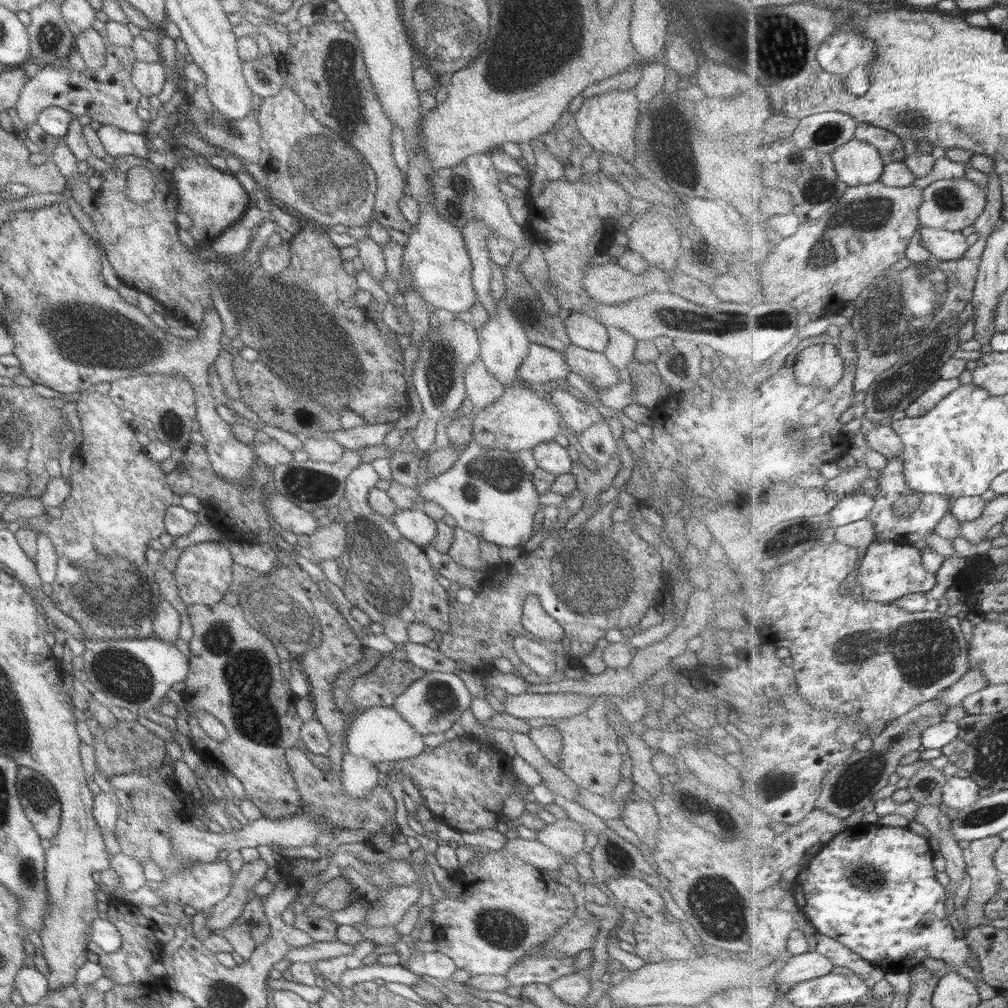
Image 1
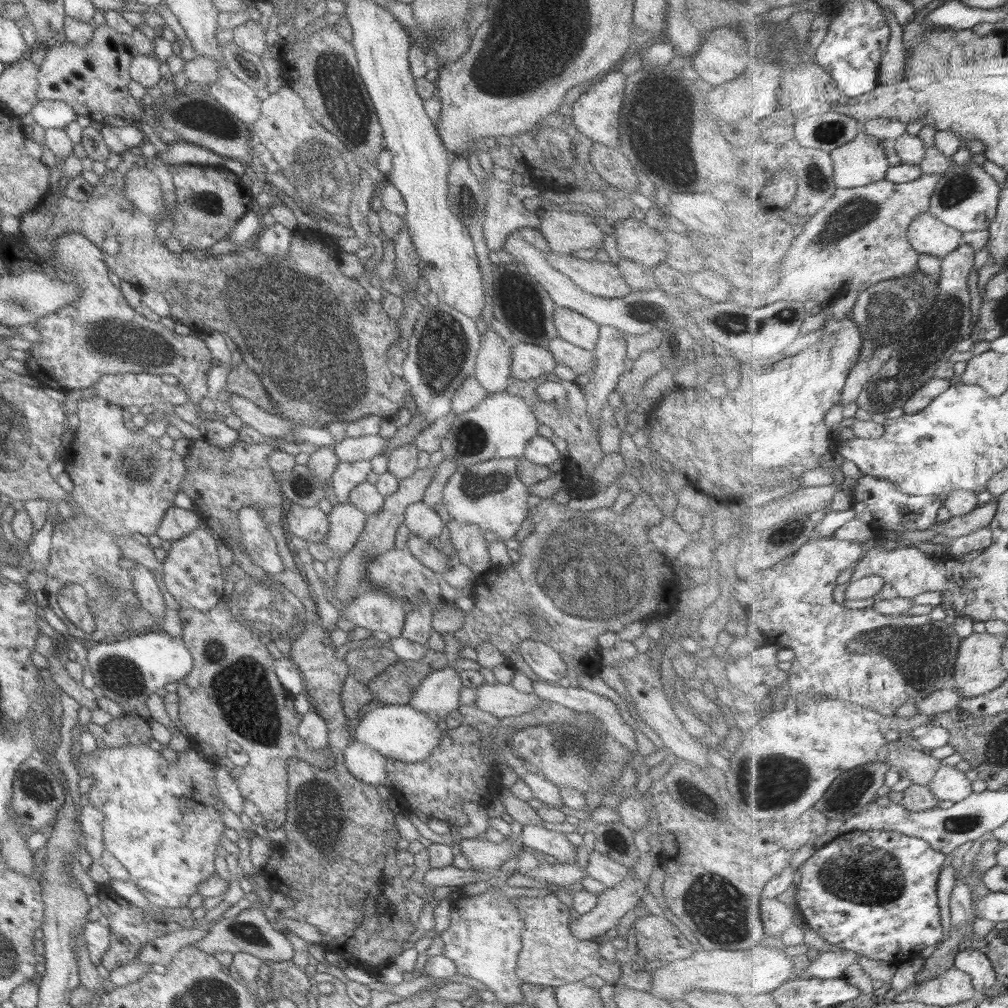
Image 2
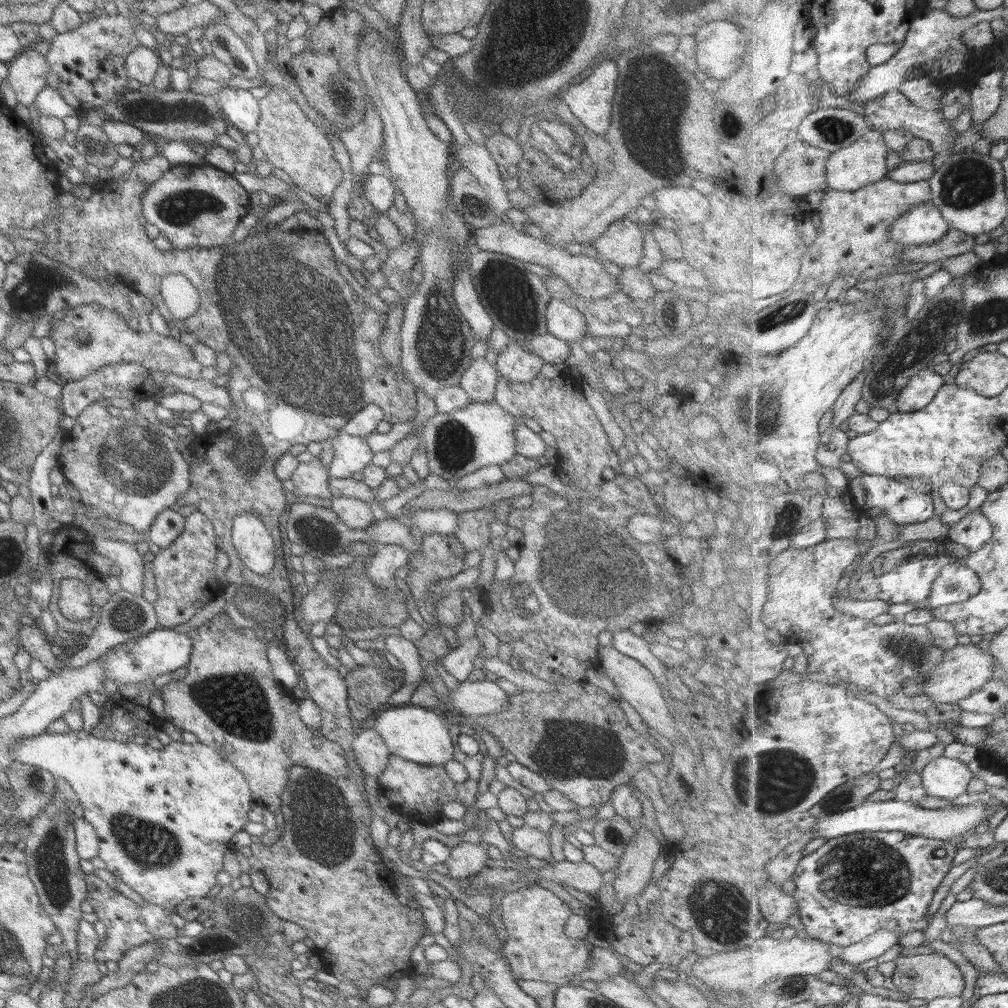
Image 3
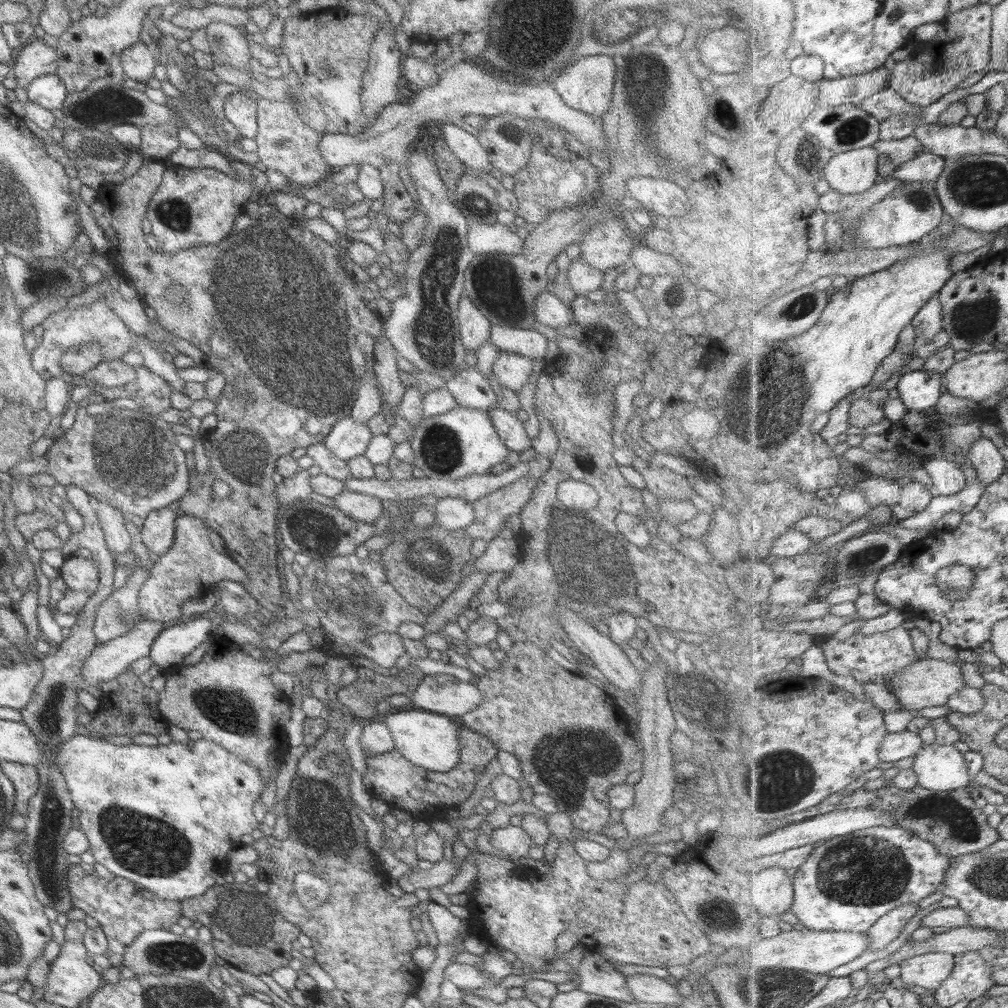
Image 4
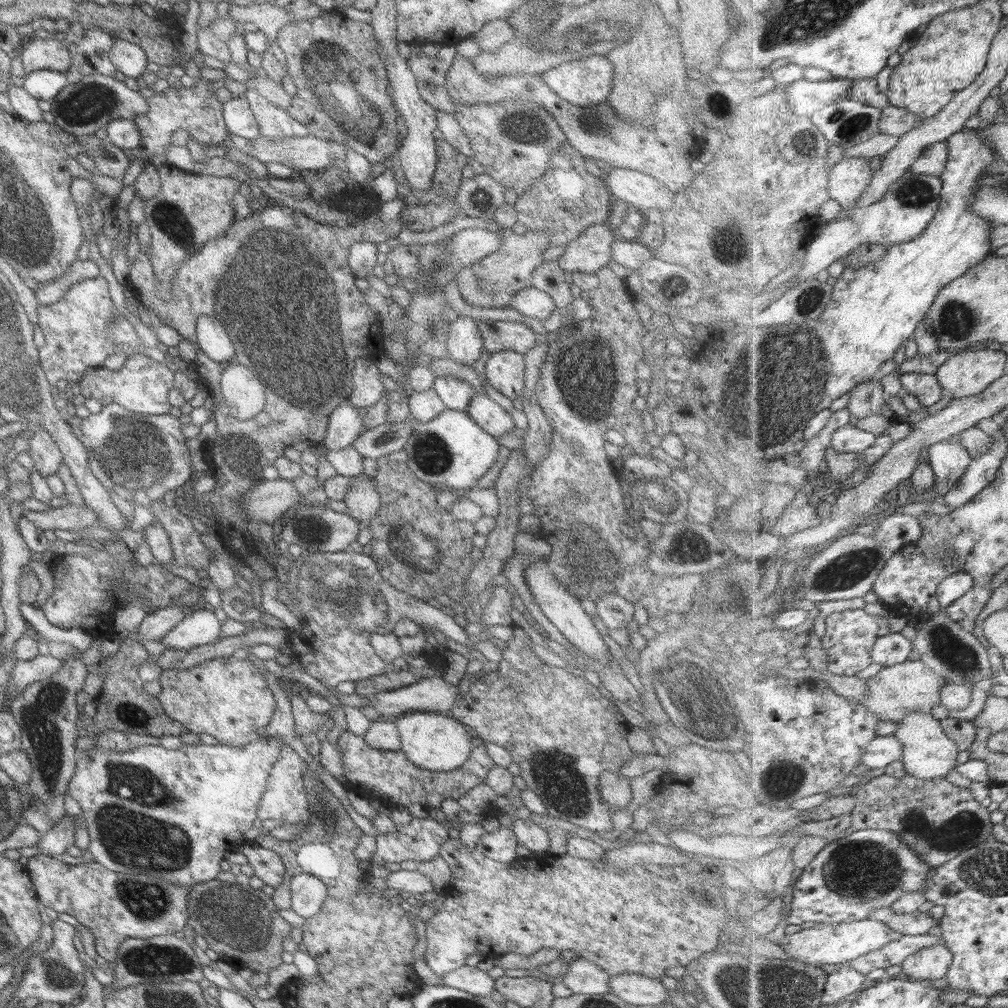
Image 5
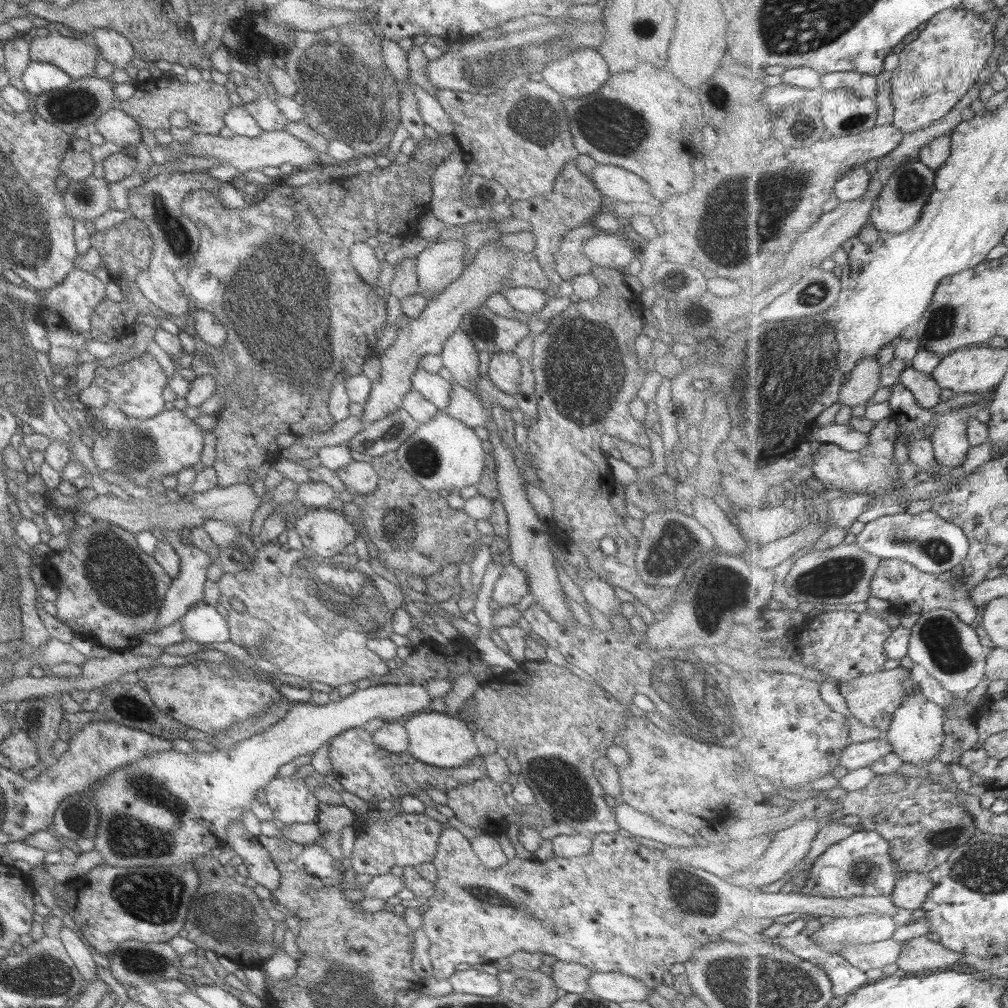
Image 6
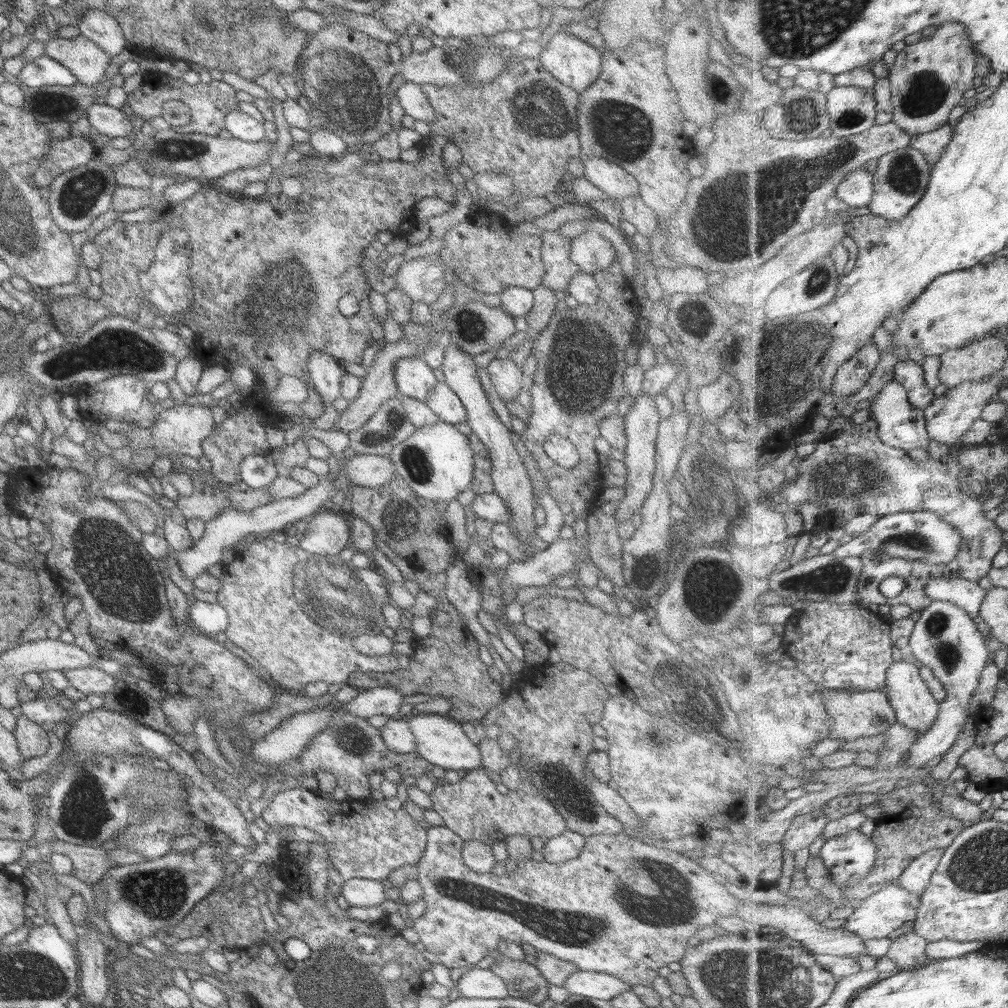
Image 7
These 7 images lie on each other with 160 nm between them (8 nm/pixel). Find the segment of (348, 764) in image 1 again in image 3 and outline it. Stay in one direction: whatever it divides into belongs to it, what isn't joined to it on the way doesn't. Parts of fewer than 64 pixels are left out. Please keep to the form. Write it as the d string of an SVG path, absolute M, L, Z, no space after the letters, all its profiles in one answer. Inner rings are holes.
M372 728L356 730L350 743L356 765L364 777L376 780L391 755L379 735Z

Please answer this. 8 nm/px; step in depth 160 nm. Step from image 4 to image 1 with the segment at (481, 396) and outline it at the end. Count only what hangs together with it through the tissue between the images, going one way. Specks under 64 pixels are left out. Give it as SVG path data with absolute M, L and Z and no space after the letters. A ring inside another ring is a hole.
M499 300L493 316L488 316L487 322L477 330L478 358L489 376L493 376L501 386L514 384L517 378L517 368L527 355L529 340L523 334L521 322L515 318L515 312Z

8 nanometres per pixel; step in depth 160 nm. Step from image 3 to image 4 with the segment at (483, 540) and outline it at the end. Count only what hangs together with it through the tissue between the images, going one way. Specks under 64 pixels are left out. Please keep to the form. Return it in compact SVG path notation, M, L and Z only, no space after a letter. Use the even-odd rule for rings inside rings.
M535 454L534 459L527 463L528 469L523 478L518 478L515 482L502 486L496 491L474 500L471 504L474 514L473 520L462 529L465 536L468 536L471 541L479 538L479 540L484 540L485 542L489 542L492 538L497 537L498 532L504 528L503 524L505 524L506 518L519 513L524 503L531 501L530 492L532 491L534 482L548 469L550 459Z

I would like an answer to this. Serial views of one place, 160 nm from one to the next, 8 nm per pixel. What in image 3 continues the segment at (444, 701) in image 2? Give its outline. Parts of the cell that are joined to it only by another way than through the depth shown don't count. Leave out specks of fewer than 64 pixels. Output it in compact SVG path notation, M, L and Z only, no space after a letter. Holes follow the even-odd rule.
M475 636L459 639L460 645L441 659L443 670L458 682L465 681L468 674L475 669L474 658L479 650L479 641Z

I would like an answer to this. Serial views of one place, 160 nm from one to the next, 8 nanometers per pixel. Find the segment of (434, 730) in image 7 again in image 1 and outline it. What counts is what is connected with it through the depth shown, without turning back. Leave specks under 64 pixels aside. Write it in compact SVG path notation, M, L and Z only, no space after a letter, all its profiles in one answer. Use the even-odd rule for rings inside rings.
M375 706L355 713L344 736L345 750L353 756L366 758L374 765L392 764L417 756L423 750L421 736L394 711L392 706Z

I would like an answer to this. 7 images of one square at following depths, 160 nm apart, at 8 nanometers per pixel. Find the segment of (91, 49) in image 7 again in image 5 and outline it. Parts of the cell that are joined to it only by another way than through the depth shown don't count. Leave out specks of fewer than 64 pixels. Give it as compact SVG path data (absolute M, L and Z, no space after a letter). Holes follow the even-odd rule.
M29 37L16 53L25 73L49 70L64 73L70 63L68 50L56 39Z

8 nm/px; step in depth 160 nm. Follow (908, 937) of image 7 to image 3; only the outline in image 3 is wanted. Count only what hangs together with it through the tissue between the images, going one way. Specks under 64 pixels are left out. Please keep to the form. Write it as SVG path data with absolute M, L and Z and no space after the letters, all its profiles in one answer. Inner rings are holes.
M932 952L929 954L915 954L897 957L895 959L897 968L891 977L897 990L905 993L910 998L921 998L930 1003L936 998L947 996L963 996L967 982L961 972L961 968L949 960L946 955Z

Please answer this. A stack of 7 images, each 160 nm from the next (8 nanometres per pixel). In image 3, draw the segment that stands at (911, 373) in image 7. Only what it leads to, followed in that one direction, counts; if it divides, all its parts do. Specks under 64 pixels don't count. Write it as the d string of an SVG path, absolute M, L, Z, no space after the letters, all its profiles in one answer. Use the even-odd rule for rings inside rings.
M932 369L921 370L903 386L897 394L896 405L901 412L917 412L927 408L937 393L946 385L948 378Z

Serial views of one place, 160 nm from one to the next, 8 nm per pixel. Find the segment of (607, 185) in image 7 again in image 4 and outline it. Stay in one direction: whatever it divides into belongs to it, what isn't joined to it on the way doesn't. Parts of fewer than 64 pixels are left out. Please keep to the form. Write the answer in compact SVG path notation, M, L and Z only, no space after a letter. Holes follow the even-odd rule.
M636 176L626 180L626 192L639 202L639 208L665 216L681 216L689 204L681 188L665 179Z

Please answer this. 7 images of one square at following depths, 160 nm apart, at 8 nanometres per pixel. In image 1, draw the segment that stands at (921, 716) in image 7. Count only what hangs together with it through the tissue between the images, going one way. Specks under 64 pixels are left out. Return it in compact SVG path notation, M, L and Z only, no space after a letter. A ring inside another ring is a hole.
M950 776L947 785L943 788L943 803L956 811L963 811L967 807L974 807L979 801L981 788L979 784L968 778L959 778L959 776Z

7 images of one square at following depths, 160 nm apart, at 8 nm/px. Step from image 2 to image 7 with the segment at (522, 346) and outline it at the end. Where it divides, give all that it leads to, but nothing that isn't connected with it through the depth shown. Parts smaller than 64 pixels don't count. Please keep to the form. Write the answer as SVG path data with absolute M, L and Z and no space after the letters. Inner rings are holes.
M506 357L503 360L491 360L486 367L489 381L502 401L515 400L521 389L522 370L516 361Z

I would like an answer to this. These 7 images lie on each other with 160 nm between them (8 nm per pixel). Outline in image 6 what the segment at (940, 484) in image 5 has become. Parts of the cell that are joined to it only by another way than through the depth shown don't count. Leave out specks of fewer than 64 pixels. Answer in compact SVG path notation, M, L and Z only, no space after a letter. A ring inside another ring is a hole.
M961 406L943 415L937 414L937 427L931 438L935 458L941 466L961 466L967 458L971 447L968 422L973 417L969 417L964 408Z

